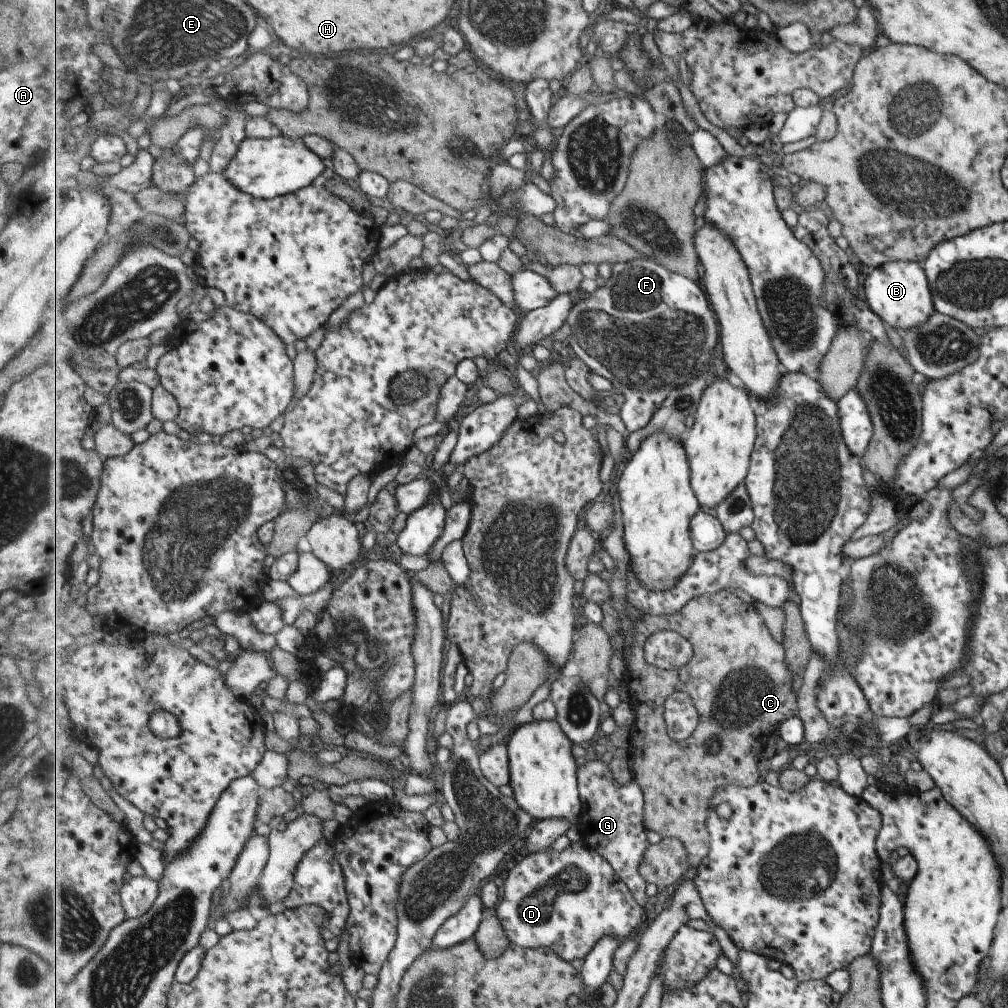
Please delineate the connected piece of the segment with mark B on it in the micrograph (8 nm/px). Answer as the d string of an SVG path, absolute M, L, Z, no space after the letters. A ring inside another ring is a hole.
M893 261L880 264L873 270L867 270L864 281L861 285L868 308L895 331L916 329L927 322L934 311L927 279L916 262Z

